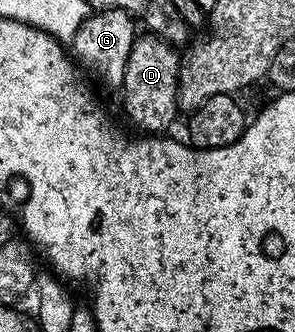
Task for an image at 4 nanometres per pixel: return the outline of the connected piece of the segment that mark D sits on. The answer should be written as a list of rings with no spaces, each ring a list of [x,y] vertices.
[[[142,33],[135,38],[132,53],[128,53],[128,69],[124,69],[124,81],[120,88],[126,102],[126,115],[142,133],[166,133],[180,115],[178,105],[178,68],[180,55],[171,43],[155,35]]]

